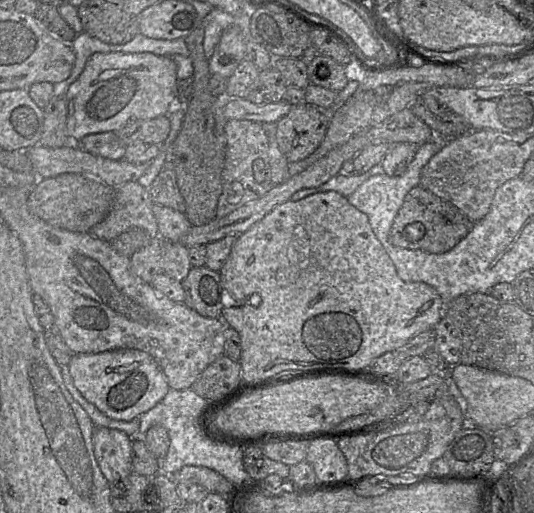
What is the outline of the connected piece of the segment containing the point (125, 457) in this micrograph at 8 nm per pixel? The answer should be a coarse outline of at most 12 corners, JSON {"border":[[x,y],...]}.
{"border":[[95,427],[93,453],[110,485],[132,473],[132,438]]}

